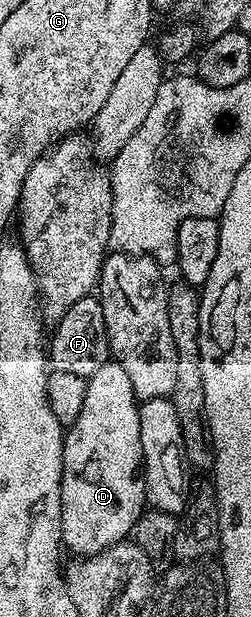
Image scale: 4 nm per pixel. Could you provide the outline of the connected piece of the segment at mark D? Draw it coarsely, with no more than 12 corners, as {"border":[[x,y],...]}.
{"border":[[114,359],[64,434],[60,539],[77,558],[146,509],[140,407]]}

